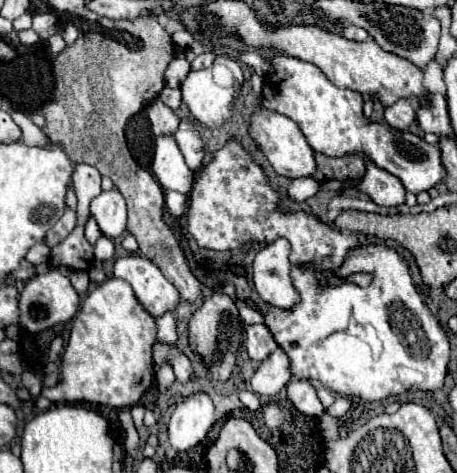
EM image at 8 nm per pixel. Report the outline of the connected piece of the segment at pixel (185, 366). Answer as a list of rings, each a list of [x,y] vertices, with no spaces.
[[[155,342],[153,346],[153,360],[155,364],[169,364],[175,370],[175,376],[179,382],[187,382],[191,378],[191,362],[189,358],[175,346],[165,342]]]

